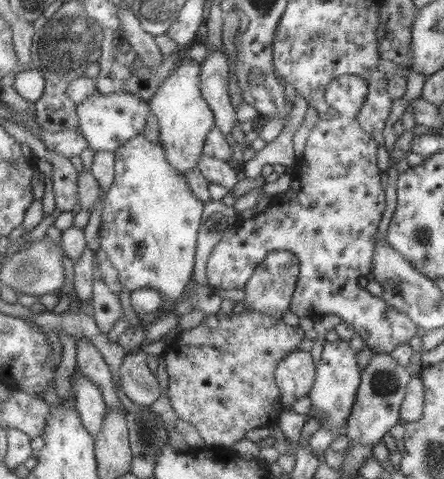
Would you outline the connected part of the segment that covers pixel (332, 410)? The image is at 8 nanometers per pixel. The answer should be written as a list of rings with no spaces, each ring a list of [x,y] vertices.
[[[325,340],[321,357],[315,362],[312,387],[306,394],[310,400],[311,417],[319,422],[319,429],[335,431],[346,424],[360,383],[360,371],[356,363],[355,352],[350,350],[348,343],[341,340],[331,343]]]

